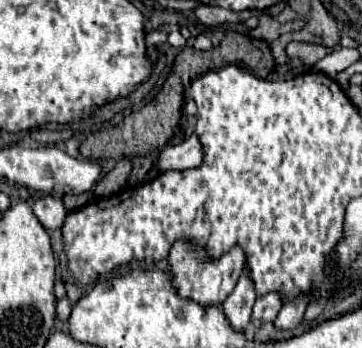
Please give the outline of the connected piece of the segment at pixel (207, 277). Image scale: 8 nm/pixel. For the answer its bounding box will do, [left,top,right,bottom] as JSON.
[169,238,245,306]

